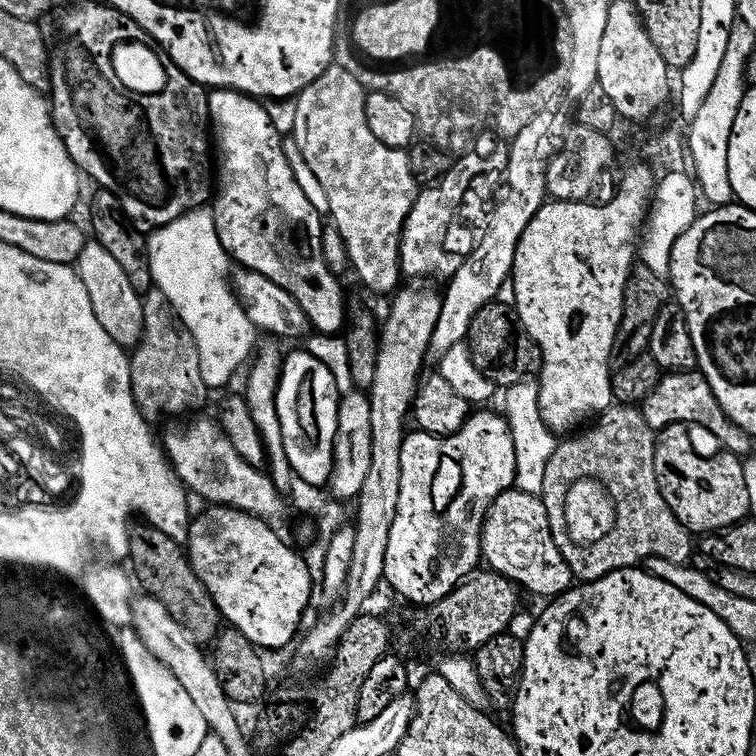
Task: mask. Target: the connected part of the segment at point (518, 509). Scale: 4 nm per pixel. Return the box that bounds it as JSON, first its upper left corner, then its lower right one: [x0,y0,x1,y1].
[480,486,573,598]

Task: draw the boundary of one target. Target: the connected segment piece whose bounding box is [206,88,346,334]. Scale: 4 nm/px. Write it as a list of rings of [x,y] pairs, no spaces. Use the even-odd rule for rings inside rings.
[[[232,88],[211,89],[211,91],[207,93],[206,99],[208,102],[210,128],[212,132],[216,131],[216,134],[214,134],[214,140],[217,144],[222,146],[222,150],[220,151],[222,166],[220,167],[220,178],[218,181],[218,187],[220,187],[220,189],[218,189],[217,192],[215,189],[214,199],[210,204],[210,211],[213,216],[213,222],[217,230],[217,238],[220,240],[220,245],[241,269],[256,271],[258,274],[264,275],[266,278],[280,286],[282,290],[291,297],[294,304],[300,307],[304,312],[307,323],[309,325],[313,324],[313,326],[316,327],[313,329],[315,329],[317,333],[339,333],[346,324],[346,299],[344,300],[344,292],[340,289],[339,282],[341,281],[338,279],[336,274],[330,272],[327,268],[326,262],[323,260],[322,246],[320,245],[322,216],[321,213],[314,210],[314,206],[310,206],[310,202],[306,198],[306,194],[302,194],[302,190],[298,186],[298,182],[292,173],[292,167],[288,164],[288,157],[285,149],[280,149],[280,140],[276,137],[276,128],[272,125],[272,120],[268,117],[267,110],[260,105],[263,103],[261,103],[259,99],[245,96],[243,92],[236,92]]]

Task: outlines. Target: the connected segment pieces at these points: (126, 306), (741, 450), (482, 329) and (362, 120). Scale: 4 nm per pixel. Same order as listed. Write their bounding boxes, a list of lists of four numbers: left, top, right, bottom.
[[76,238,143,348],[639,370,753,458],[466,303,541,386],[292,63,418,285]]

